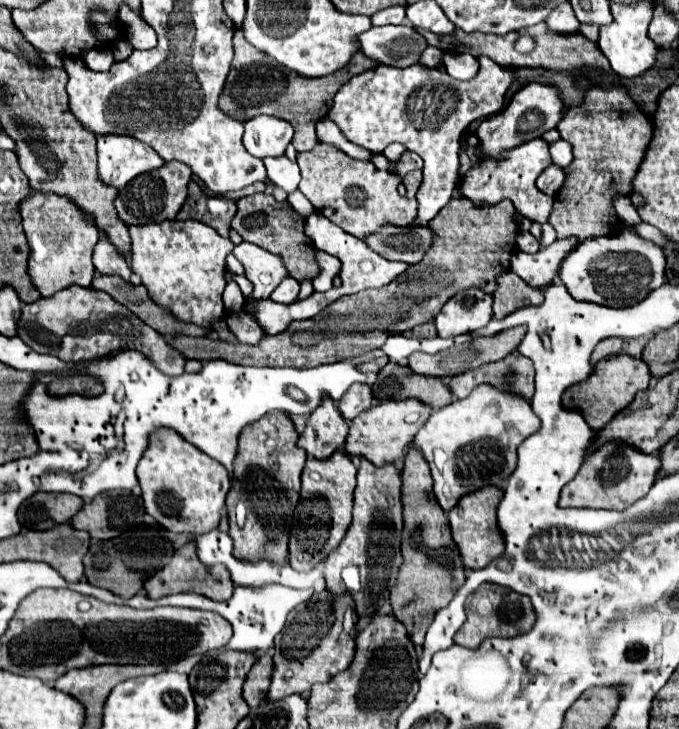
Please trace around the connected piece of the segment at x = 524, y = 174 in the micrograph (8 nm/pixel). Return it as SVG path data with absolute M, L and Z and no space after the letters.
M535 138L535 140L529 140L525 144L519 144L511 150L505 150L501 152L501 158L495 160L495 158L489 158L485 156L483 162L477 162L477 164L471 164L471 168L461 176L459 184L457 184L457 190L463 198L471 200L475 206L495 206L499 204L501 200L509 198L517 212L521 216L525 216L527 220L531 222L539 222L539 224L545 224L547 222L547 216L551 214L551 204L553 204L553 198L545 196L537 186L535 186L535 180L537 176L551 164L551 154L549 154L549 146L545 144L545 140L541 138Z

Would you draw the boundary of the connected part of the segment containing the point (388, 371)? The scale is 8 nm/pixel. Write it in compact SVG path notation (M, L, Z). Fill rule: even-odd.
M389 362L377 378L379 388L373 388L373 396L379 402L385 400L407 400L415 398L429 404L433 410L451 404L451 392L447 392L447 384L441 378L419 376L411 372L407 366L397 366Z

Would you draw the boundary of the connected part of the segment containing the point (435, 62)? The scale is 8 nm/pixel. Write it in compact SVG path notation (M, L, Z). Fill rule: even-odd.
M425 48L419 56L419 64L427 66L427 68L437 68L441 64L441 56L443 56L443 52L439 52L439 48Z

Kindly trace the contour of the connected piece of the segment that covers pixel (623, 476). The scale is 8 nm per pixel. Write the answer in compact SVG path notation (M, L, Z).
M609 442L605 444L605 448L599 448L591 454L587 454L587 458L583 460L579 472L575 474L575 478L563 486L561 490L561 498L559 498L559 506L561 508L605 508L605 510L625 510L627 506L631 506L633 502L637 502L639 498L643 498L649 488L653 486L655 478L659 472L659 458L657 456L643 456L641 452L635 452L635 448L627 448L625 444L615 444Z

